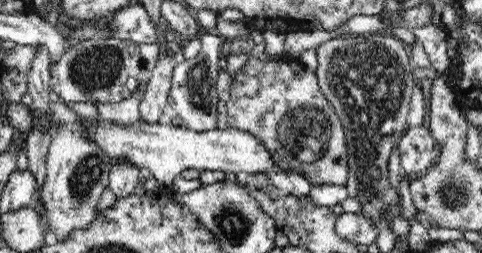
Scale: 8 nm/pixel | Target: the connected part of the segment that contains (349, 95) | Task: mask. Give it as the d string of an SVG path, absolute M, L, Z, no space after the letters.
M367 33L349 39L332 39L322 43L318 55L317 79L330 105L342 122L349 150L348 195L362 204L360 213L378 224L382 209L391 204L396 237L405 236L408 218L400 218L395 208L397 196L388 184L388 163L398 140L408 130L410 99L414 95L413 63L401 40L392 35Z

